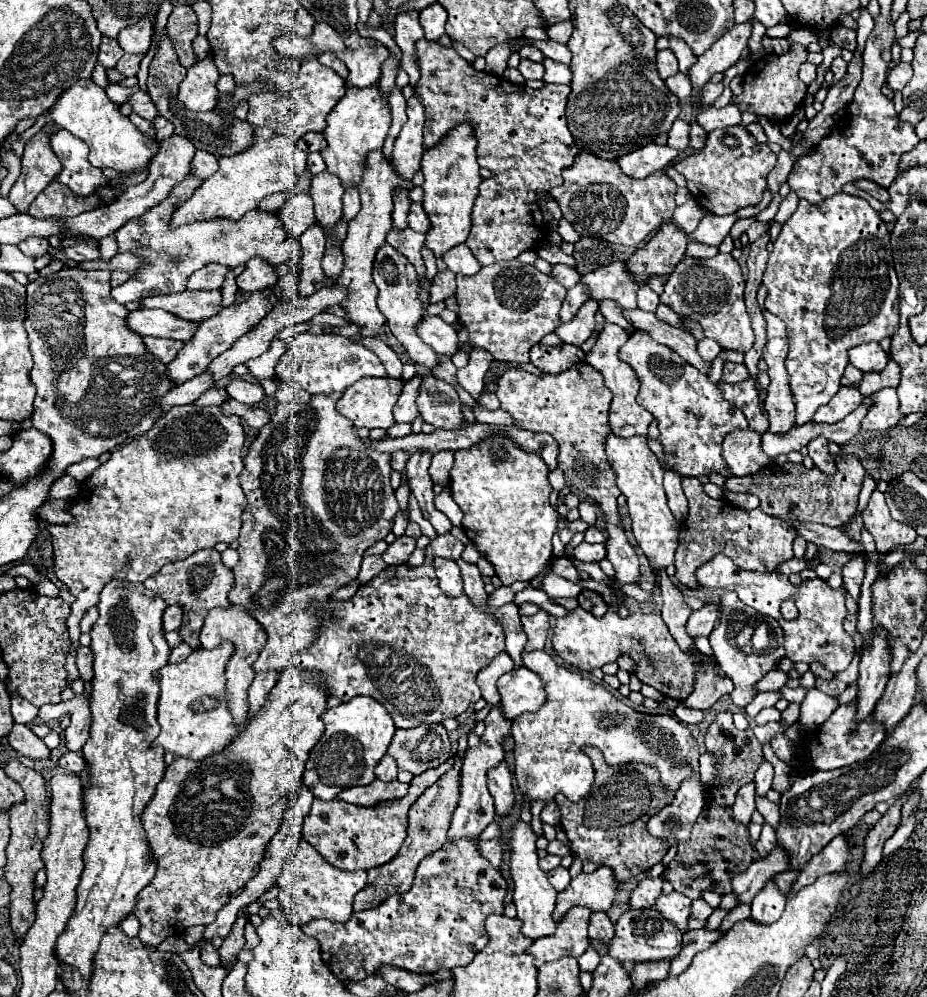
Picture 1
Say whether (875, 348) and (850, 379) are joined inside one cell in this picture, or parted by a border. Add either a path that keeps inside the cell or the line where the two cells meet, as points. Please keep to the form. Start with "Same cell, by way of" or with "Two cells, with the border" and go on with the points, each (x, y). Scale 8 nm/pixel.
Two cells, with the border (850, 364), (853, 364), (857, 369), (859, 369), (859, 371), (862, 371), (864, 374)

